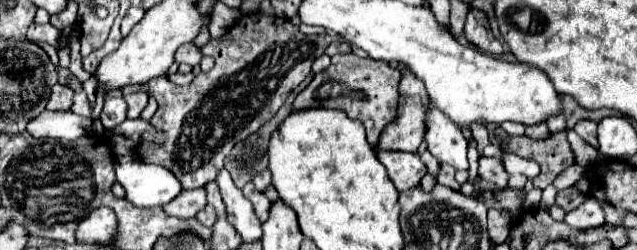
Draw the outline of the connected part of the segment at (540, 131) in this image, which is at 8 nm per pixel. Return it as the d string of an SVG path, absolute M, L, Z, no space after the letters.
M537 124L537 126L527 126L527 136L533 140L543 140L543 138L549 138L551 132L547 124Z

